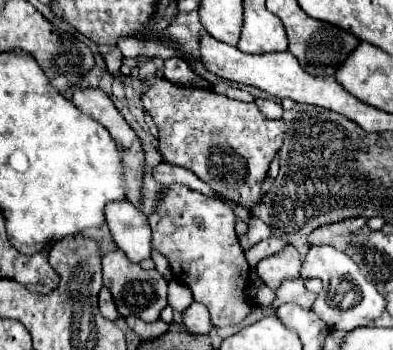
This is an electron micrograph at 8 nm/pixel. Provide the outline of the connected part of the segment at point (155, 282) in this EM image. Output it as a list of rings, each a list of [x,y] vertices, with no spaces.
[[[114,250],[114,252],[106,254],[102,258],[102,272],[104,272],[104,286],[112,292],[116,310],[122,318],[136,316],[146,322],[156,322],[160,318],[160,312],[168,306],[168,302],[166,302],[168,282],[156,270],[144,270],[138,264],[128,262],[124,252]]]

